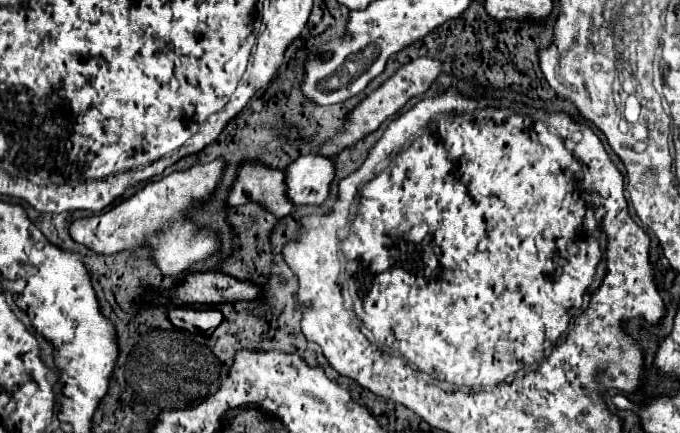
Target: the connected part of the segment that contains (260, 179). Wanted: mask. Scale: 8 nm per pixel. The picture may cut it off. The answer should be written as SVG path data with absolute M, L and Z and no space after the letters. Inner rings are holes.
M246 162L238 166L238 176L226 198L228 208L246 202L264 206L276 218L288 216L294 210L294 204L284 196L284 174L260 162Z

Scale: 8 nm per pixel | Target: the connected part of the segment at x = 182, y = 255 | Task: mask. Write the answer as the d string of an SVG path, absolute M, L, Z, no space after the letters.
M214 160L206 166L194 166L184 172L172 172L170 176L148 184L144 190L136 192L130 200L112 206L106 212L74 220L70 224L70 236L74 242L84 244L96 254L116 254L128 248L148 246L154 252L154 260L162 274L182 276L192 264L210 258L220 252L220 242L210 236L208 230L196 228L188 218L186 210L192 204L202 204L210 192L216 188L224 160Z

